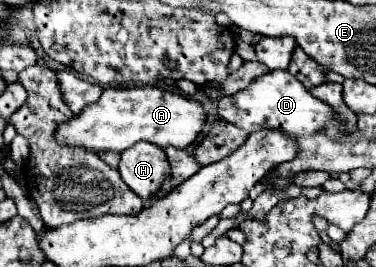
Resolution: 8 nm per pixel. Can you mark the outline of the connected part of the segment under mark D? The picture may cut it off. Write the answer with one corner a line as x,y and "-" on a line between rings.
283,70
269,72
249,84
245,90
221,98
217,112
223,120
243,128
245,132
283,130
283,134
291,134
297,138
323,134
333,142
349,142
353,136
351,132
343,130
343,120
335,110
331,110
331,106
315,98
297,78
291,78
291,74

